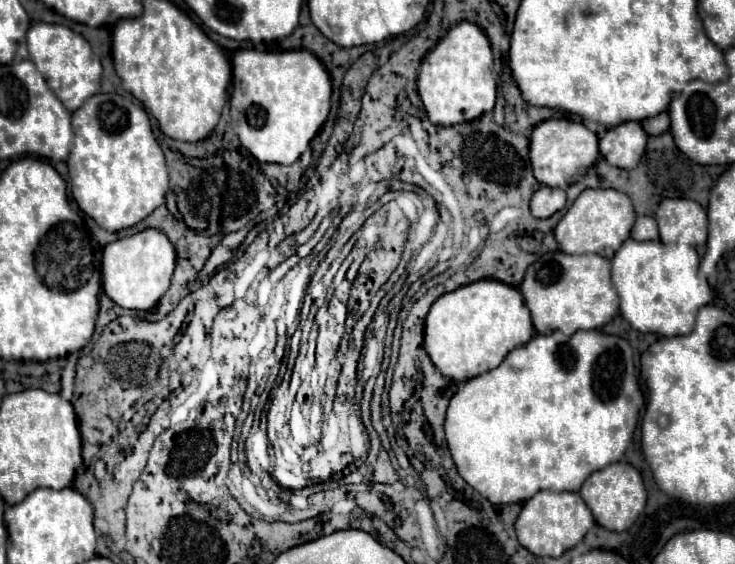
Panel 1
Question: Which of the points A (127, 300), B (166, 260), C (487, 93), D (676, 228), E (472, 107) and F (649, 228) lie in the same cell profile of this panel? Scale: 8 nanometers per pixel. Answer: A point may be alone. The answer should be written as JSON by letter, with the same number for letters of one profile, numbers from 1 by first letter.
{"A":1,"B":1,"C":2,"D":3,"E":2,"F":4}

